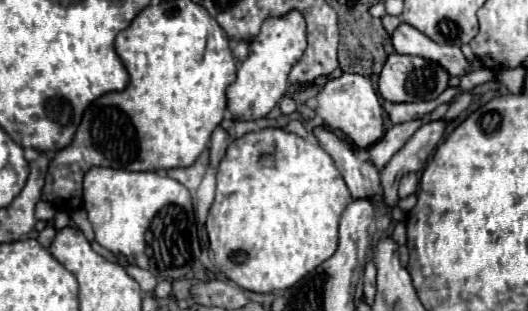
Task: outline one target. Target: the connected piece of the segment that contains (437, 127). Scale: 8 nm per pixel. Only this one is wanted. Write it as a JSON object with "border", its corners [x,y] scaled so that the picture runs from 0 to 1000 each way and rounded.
{"border":[[[805,389],[778,441],[775,453],[744,498],[744,511],[729,531],[722,550],[722,601],[725,601],[725,640],[733,659],[748,659],[756,646],[752,601],[756,576],[775,550],[797,550],[809,505],[824,486],[828,460],[835,453],[850,389]]]}

